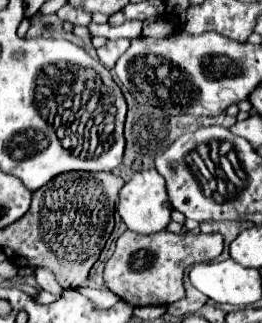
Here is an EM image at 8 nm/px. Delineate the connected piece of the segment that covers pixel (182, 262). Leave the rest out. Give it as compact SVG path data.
M124 231L118 241L114 255L106 261L104 281L110 291L114 291L122 301L140 305L170 305L184 297L182 275L184 269L198 261L212 261L222 253L220 233L198 233L198 235L174 235L170 231L160 231L152 235L138 235L134 231Z

